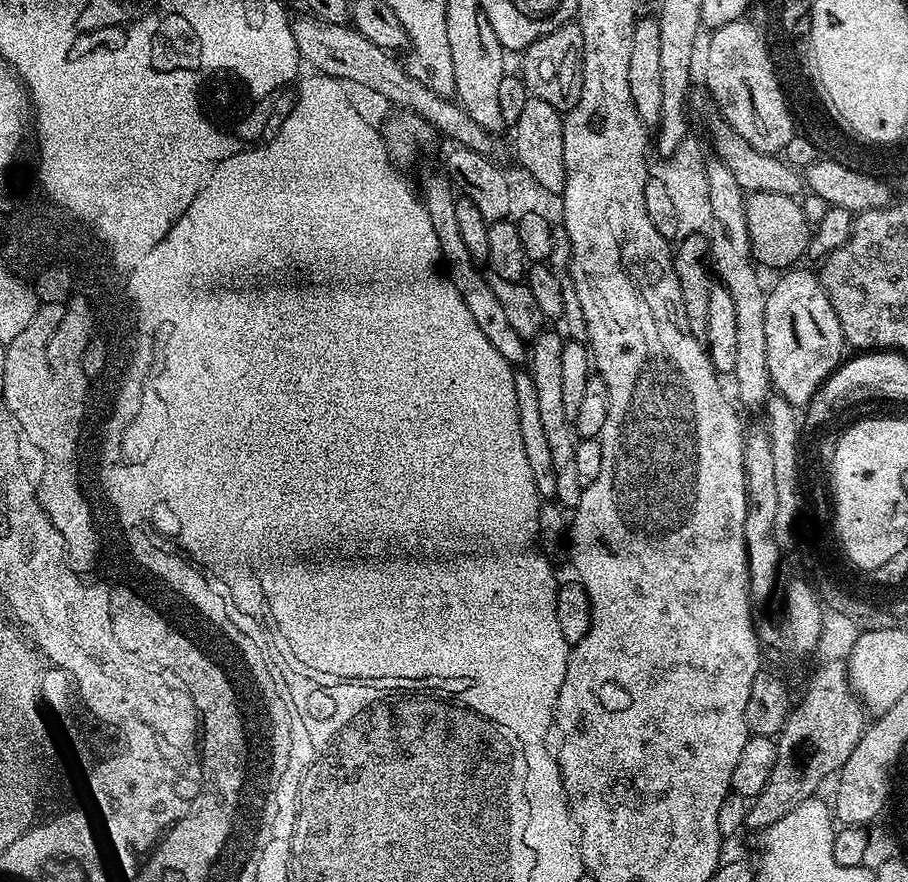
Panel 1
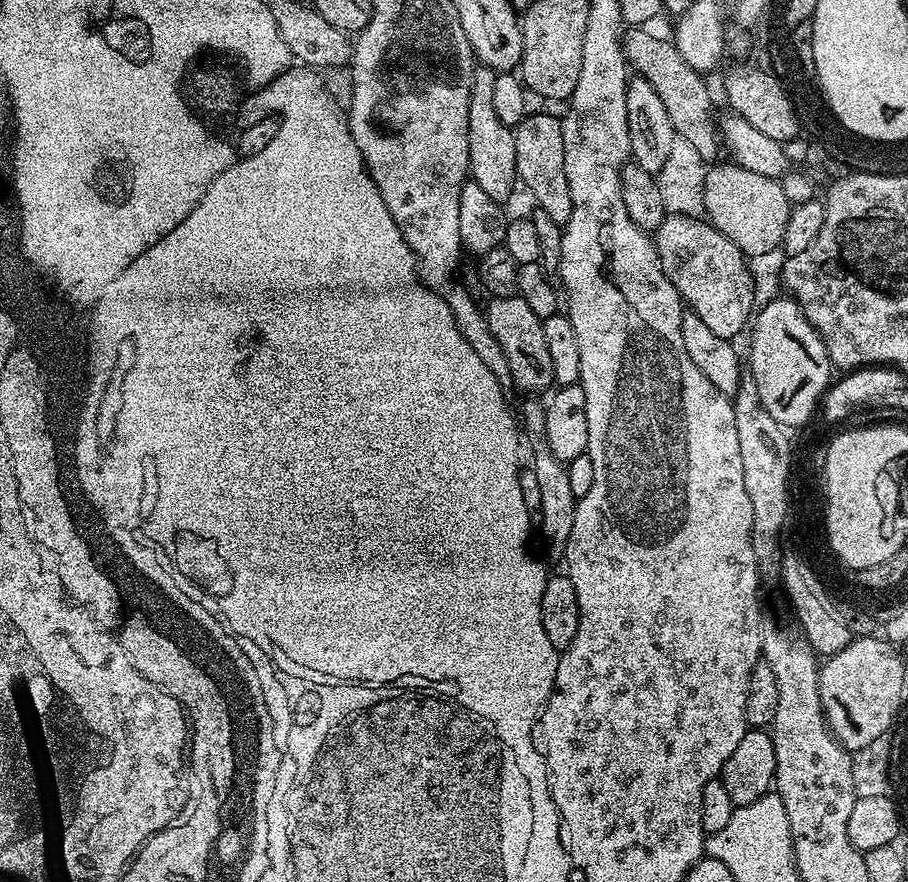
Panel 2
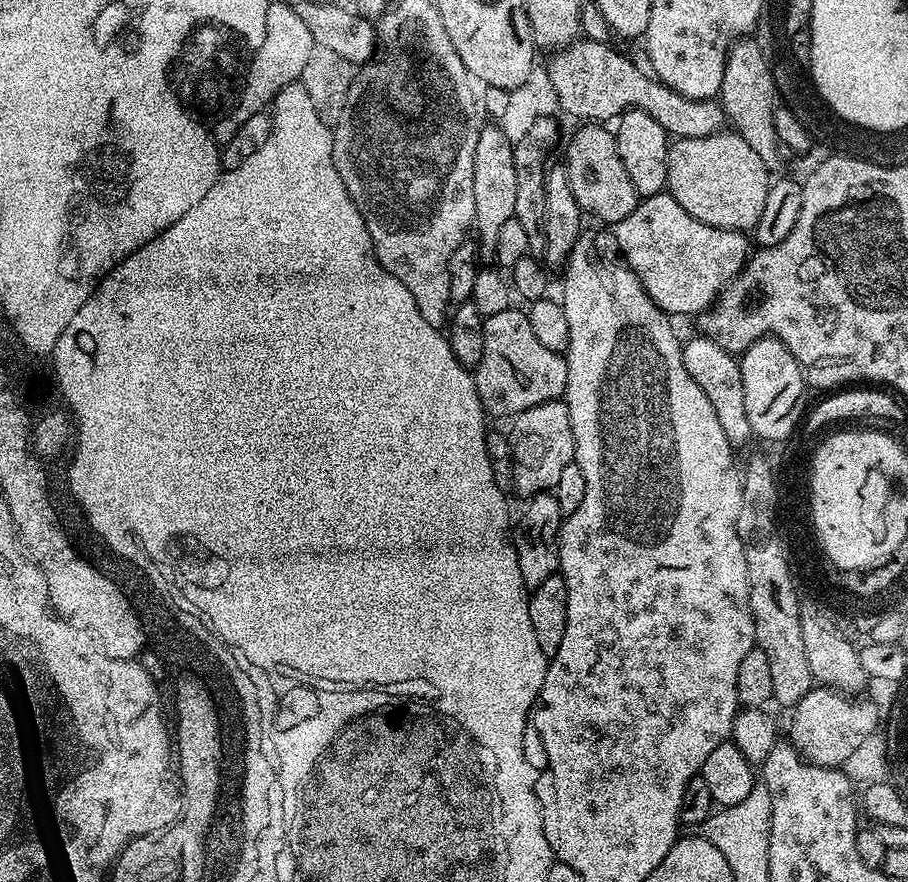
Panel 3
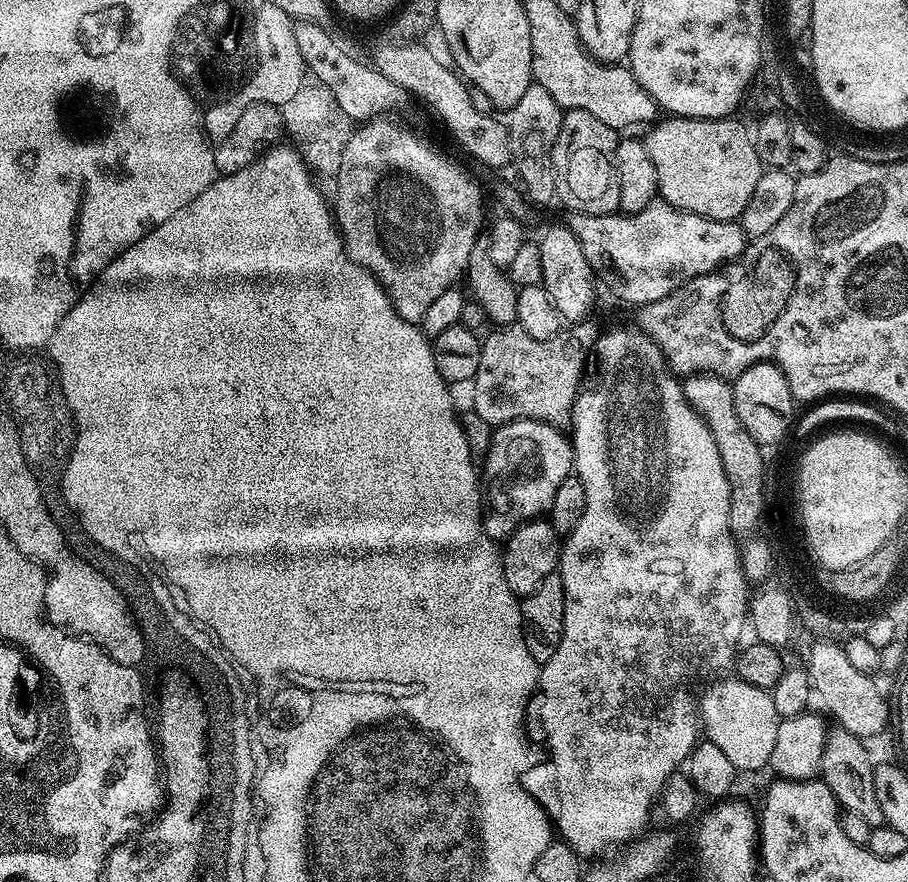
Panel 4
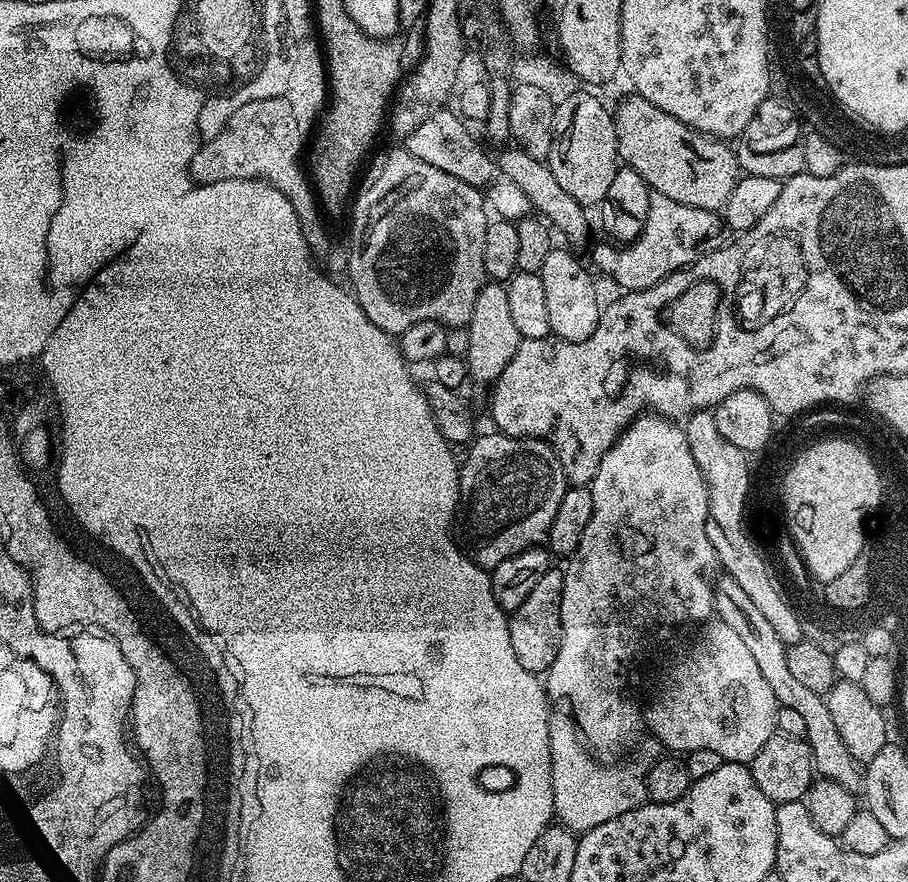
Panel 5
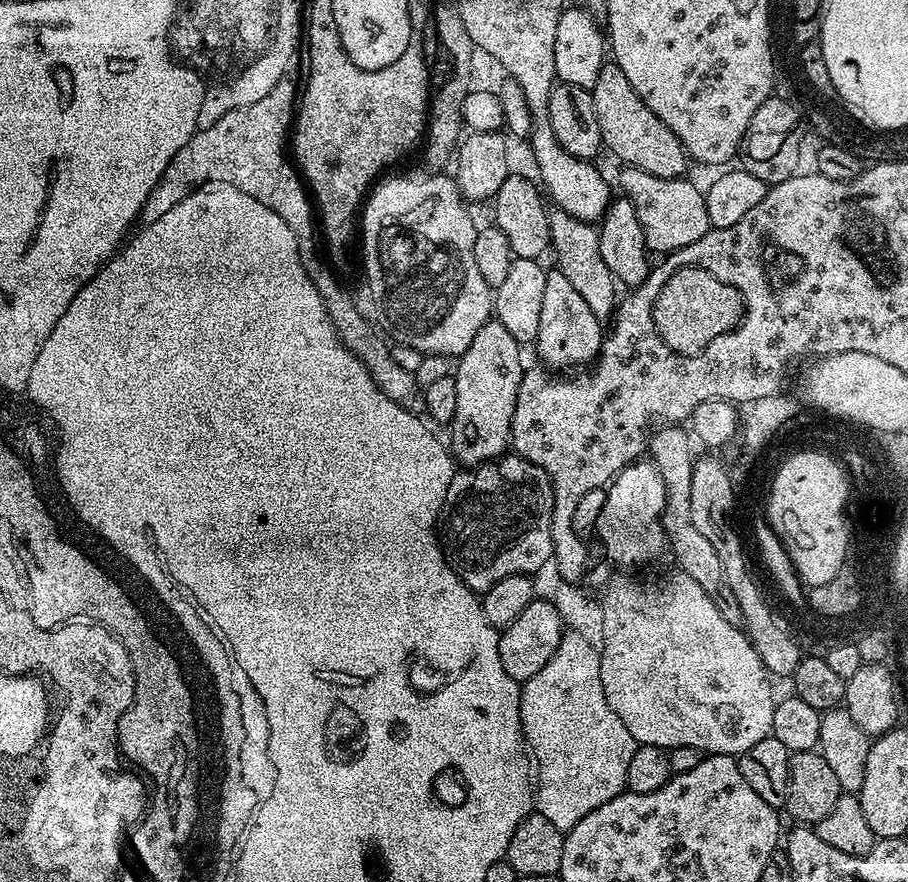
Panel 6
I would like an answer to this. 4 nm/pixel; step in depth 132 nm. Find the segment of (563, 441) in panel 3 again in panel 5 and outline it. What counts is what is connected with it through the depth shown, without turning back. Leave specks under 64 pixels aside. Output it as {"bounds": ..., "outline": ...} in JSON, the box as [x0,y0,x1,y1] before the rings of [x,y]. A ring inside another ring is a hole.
{"bounds":[458,430,566,570],"outline":[[[495,430],[479,436],[467,445],[468,457],[465,460],[463,457],[460,464],[458,520],[464,523],[462,544],[467,556],[480,568],[491,570],[498,566],[498,562],[506,562],[506,558],[514,558],[514,554],[547,541],[550,522],[554,522],[554,514],[558,514],[566,481],[554,450],[545,440],[530,436],[508,436]]]}

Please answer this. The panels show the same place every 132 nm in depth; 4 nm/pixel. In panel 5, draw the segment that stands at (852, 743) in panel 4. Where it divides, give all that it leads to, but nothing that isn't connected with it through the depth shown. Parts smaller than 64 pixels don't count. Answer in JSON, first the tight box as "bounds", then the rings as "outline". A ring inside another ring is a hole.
{"bounds":[712,574,862,790],"outline":[[[724,574],[721,577],[720,581],[718,579],[715,581],[712,590],[715,615],[726,626],[730,626],[730,630],[735,630],[740,635],[742,643],[749,648],[762,678],[766,678],[770,690],[774,690],[777,705],[794,710],[803,719],[806,726],[803,739],[808,741],[812,751],[815,771],[823,779],[838,782],[838,786],[846,786],[853,790],[859,789],[862,784],[861,765],[857,764],[855,758],[846,750],[842,736],[834,727],[834,718],[830,718],[827,699],[814,694],[814,690],[802,686],[802,682],[795,680],[790,666],[786,663],[788,657],[786,645],[782,642],[782,638],[778,638],[774,626],[770,626],[770,622],[766,622],[766,617],[758,611],[758,606],[754,606],[754,601],[745,594],[742,586],[738,586],[738,582],[734,582],[732,576]]]}

